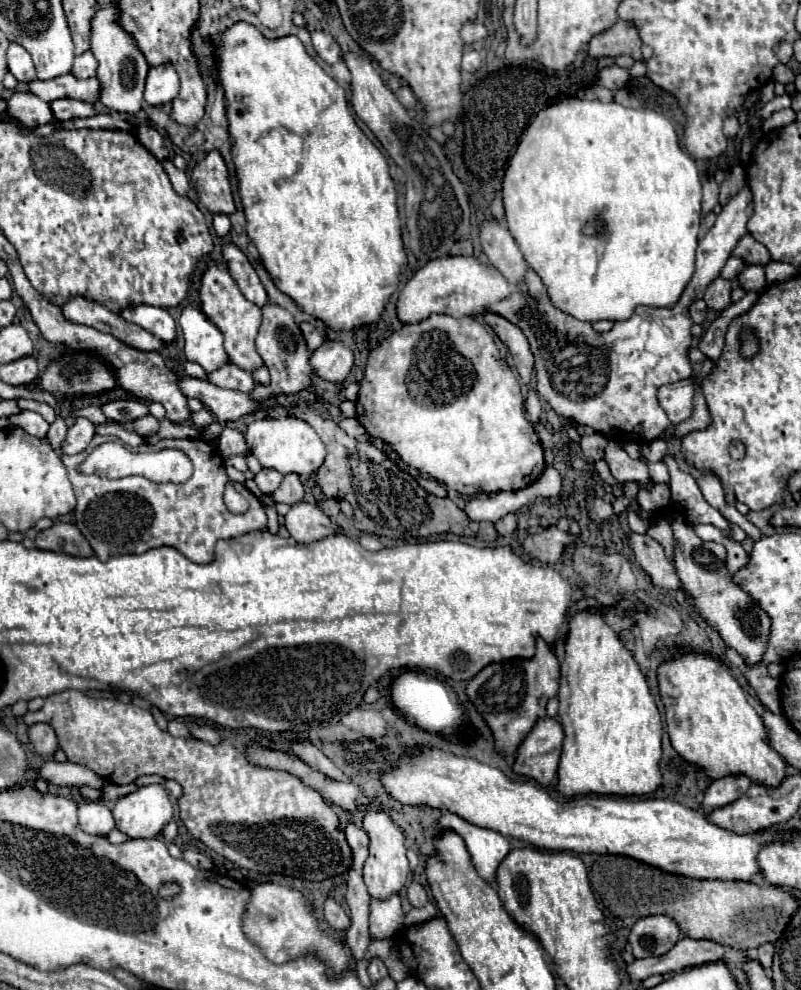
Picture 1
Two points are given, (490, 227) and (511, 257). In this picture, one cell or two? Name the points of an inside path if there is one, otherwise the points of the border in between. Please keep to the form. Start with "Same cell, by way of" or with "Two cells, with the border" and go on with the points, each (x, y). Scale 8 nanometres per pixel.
Same cell, by way of (507, 239)

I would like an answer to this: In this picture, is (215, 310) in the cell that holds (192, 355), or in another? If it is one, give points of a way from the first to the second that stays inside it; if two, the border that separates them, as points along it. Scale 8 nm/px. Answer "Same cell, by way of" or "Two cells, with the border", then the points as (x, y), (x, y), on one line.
Two cells, with the border (197, 303), (199, 303), (200, 310), (206, 314), (212, 321), (212, 324), (224, 336), (223, 345), (228, 353), (229, 363)

